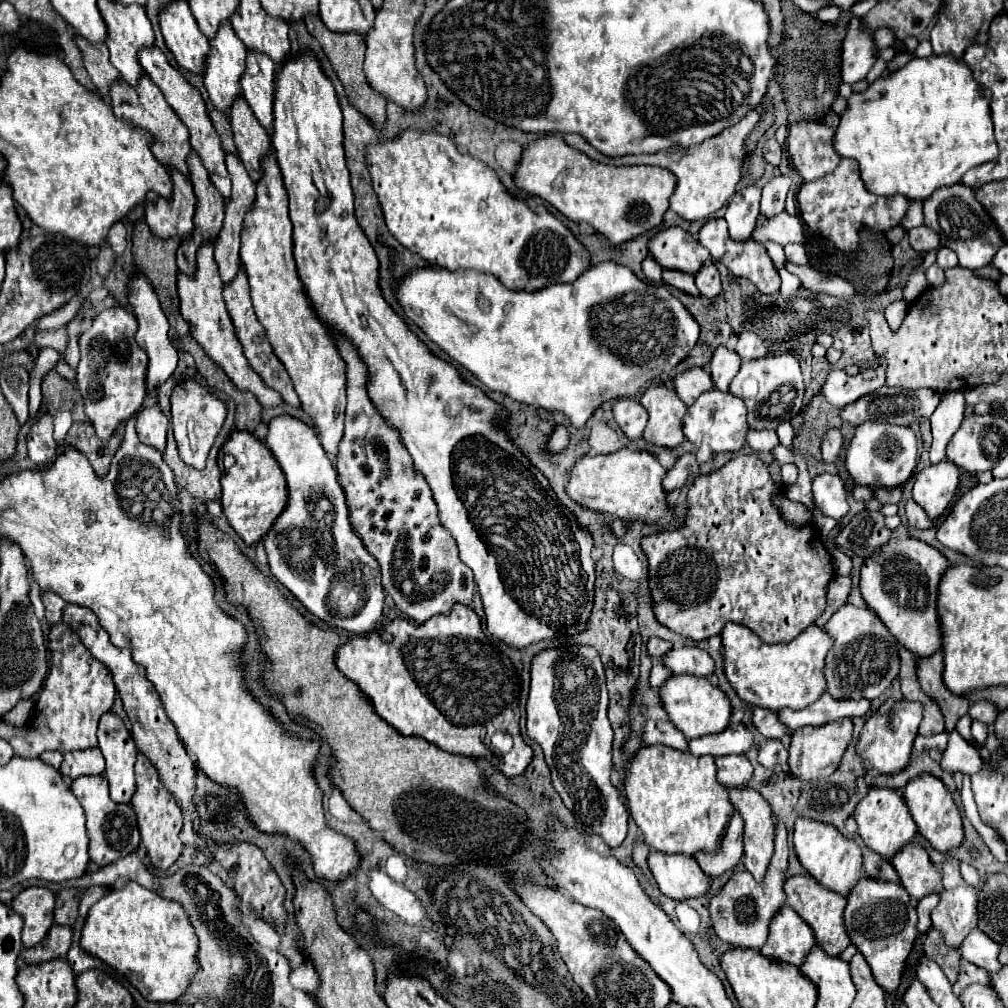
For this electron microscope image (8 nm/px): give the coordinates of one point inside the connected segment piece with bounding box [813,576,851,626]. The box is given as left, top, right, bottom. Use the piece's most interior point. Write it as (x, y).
(838, 590)

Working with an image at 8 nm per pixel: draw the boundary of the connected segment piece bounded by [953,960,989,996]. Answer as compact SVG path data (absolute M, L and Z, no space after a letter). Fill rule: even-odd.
M961 960L961 968L959 968L959 976L957 976L957 982L953 984L953 992L959 996L961 990L969 984L983 984L987 986L989 984L989 978L987 978L987 970L979 968L979 966L973 966L971 962L965 962Z

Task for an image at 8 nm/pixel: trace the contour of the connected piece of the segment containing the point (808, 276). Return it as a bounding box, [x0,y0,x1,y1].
[785,260,855,298]

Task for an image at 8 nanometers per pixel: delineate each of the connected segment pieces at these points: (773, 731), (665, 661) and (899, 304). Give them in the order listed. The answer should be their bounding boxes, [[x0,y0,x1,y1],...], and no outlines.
[[751,706,785,740],[661,646,713,676],[885,301,908,331]]

